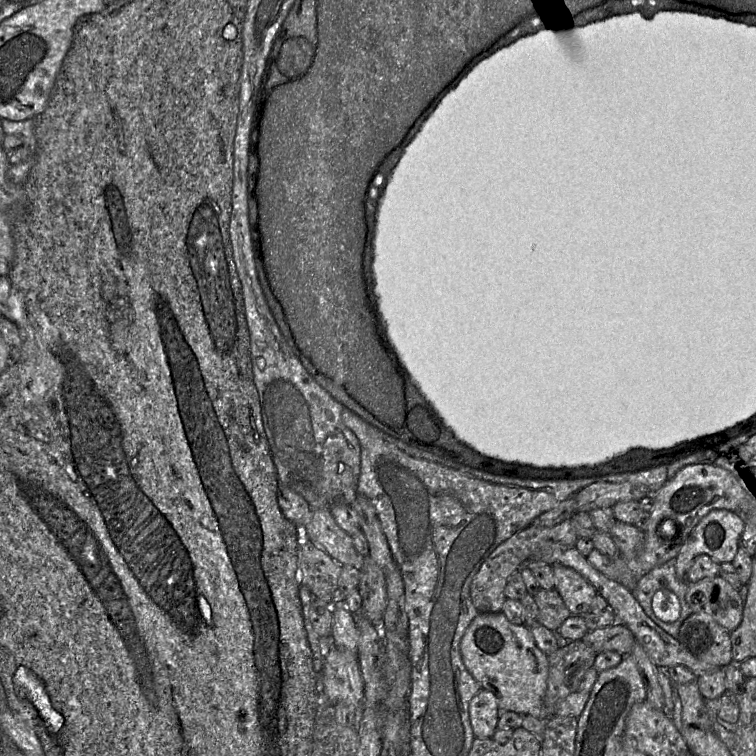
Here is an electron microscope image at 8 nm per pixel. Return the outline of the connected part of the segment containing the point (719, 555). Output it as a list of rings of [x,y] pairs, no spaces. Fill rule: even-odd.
[[[713,510],[708,513],[692,530],[675,558],[677,578],[681,581],[686,581],[686,574],[693,560],[700,555],[707,555],[718,564],[732,563],[739,550],[740,537],[743,533],[744,526],[744,520],[735,512]]]

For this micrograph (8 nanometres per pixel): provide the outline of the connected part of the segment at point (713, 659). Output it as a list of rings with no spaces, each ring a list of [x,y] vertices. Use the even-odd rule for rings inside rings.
[[[690,614],[676,638],[698,660],[725,667],[732,660],[730,633],[703,614]]]

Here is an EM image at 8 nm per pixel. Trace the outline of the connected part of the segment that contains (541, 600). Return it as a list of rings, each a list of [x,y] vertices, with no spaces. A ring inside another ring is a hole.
[[[540,588],[534,600],[538,607],[539,624],[553,632],[558,632],[564,621],[572,615],[556,589]]]

